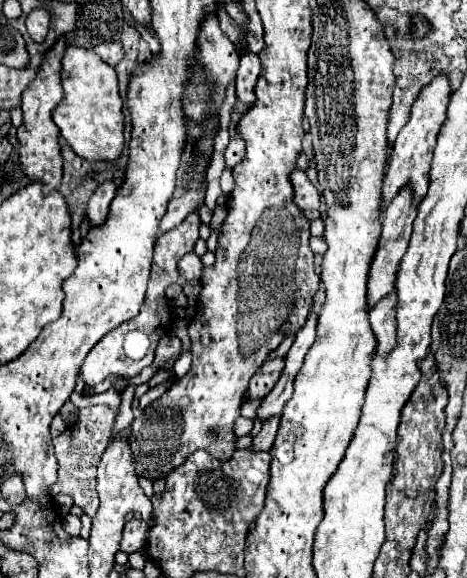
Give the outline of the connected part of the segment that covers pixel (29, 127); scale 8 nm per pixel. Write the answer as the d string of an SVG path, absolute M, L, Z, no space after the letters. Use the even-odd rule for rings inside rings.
M59 37L59 41L43 55L43 65L39 65L37 77L27 85L23 91L23 123L17 129L17 139L19 139L19 167L25 171L35 181L45 183L43 193L49 193L59 187L61 183L61 167L63 167L63 157L61 157L61 145L59 145L59 129L51 119L53 109L59 105L63 99L63 89L61 89L61 57L67 47L67 39Z

